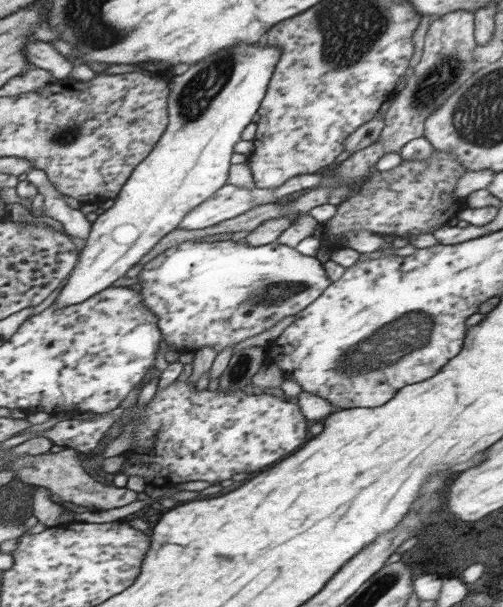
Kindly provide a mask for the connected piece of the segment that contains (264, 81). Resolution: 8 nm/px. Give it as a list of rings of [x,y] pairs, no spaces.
[[[237,43],[203,58],[190,66],[187,72],[170,79],[167,128],[147,158],[136,166],[113,206],[92,223],[85,246],[81,250],[81,260],[69,276],[69,283],[61,288],[52,303],[55,309],[81,304],[111,287],[115,280],[125,276],[129,268],[135,266],[145,254],[149,254],[161,238],[177,228],[187,213],[228,183],[234,146],[241,140],[245,127],[253,122],[253,116],[258,114],[279,58],[281,47],[277,45]]]

